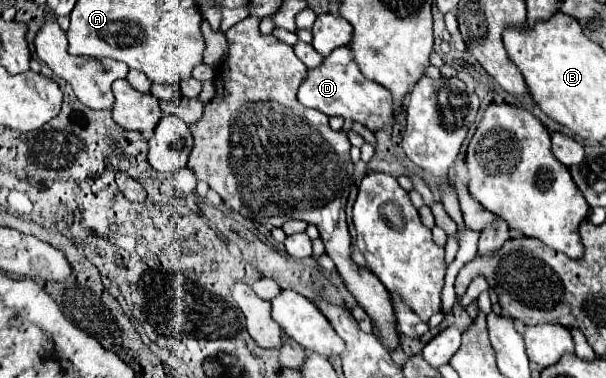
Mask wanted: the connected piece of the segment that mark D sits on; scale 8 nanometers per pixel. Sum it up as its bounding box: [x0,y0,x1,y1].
[298,45,394,131]

